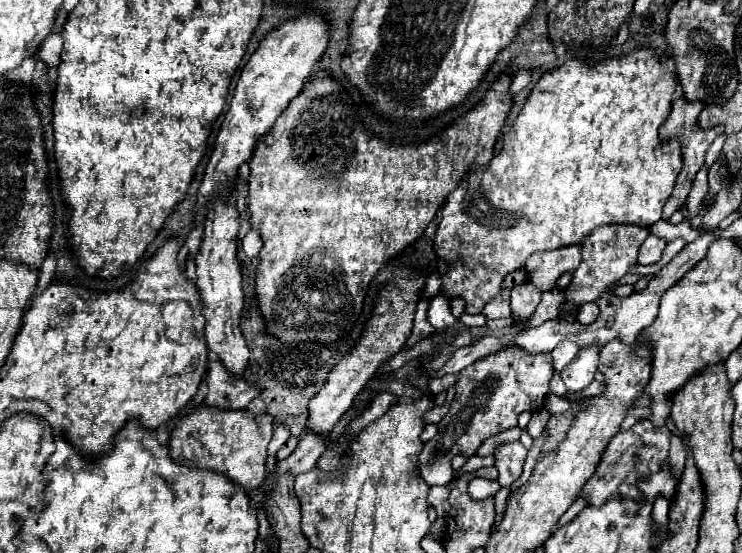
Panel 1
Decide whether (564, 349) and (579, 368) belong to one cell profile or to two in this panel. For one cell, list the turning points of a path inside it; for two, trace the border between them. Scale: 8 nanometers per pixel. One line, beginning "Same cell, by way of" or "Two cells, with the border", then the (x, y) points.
Two cells, with the border (560, 373), (560, 371), (563, 368), (565, 368), (565, 366), (568, 366), (573, 361), (573, 358), (575, 358), (575, 356), (581, 350)

